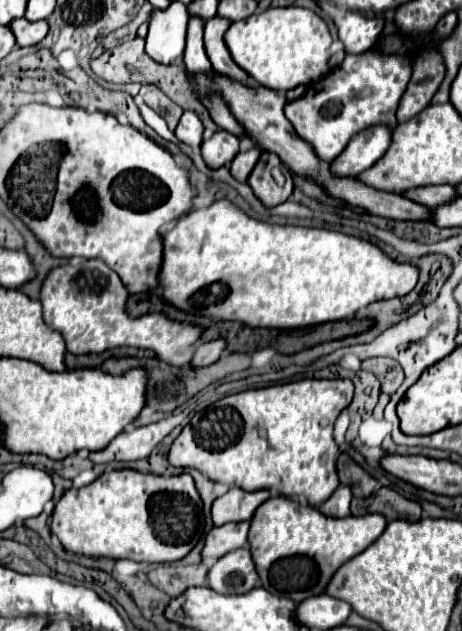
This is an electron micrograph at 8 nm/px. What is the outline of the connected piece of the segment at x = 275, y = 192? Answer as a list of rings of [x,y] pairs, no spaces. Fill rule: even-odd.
[[[261,151],[261,157],[255,165],[255,171],[251,171],[247,183],[251,185],[255,195],[267,207],[273,207],[273,205],[287,201],[289,195],[293,193],[293,179],[291,179],[289,167],[283,165],[283,161],[275,153],[269,153],[269,151]],[[273,169],[279,169],[283,173],[281,183],[277,183]]]

